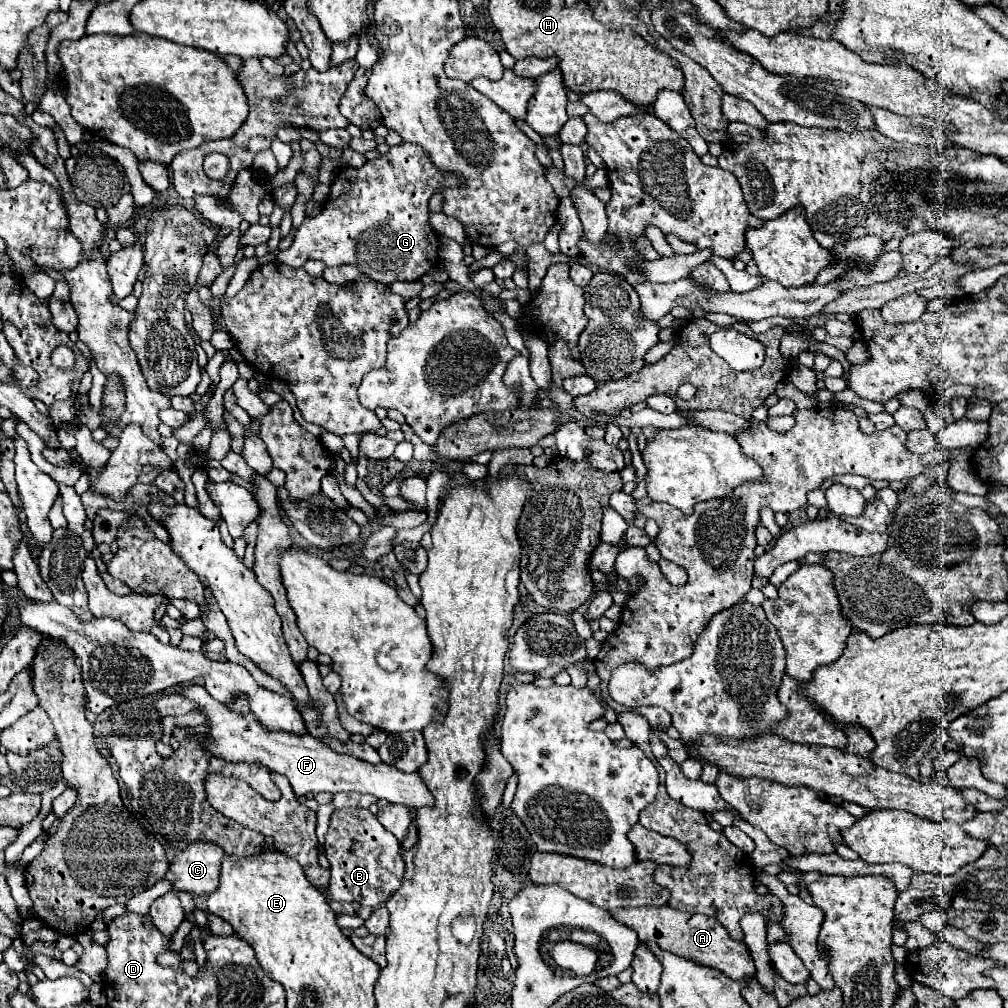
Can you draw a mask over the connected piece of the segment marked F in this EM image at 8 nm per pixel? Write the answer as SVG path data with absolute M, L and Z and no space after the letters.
M199 684L183 686L181 694L193 702L199 704L201 712L207 716L209 722L209 740L213 744L205 744L205 748L231 762L259 762L267 766L271 772L279 772L289 778L291 788L295 794L315 794L315 792L363 792L373 794L381 800L387 800L391 804L403 804L413 810L421 806L433 806L433 796L425 782L421 780L419 772L403 774L397 768L391 768L389 764L369 764L363 760L357 760L349 754L337 754L327 744L311 738L311 736L295 736L289 732L271 732L255 720L255 714L237 714L225 708L221 702L217 702L207 690Z

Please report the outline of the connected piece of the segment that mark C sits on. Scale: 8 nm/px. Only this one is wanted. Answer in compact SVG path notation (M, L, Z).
M195 842L171 862L165 880L173 884L175 894L189 892L195 896L209 896L219 886L219 864L223 856L219 846Z

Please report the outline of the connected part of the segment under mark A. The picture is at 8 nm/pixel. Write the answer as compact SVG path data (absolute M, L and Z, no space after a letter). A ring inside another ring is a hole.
M669 906L661 908L621 908L613 912L613 918L633 928L641 942L657 942L663 950L687 956L699 964L711 966L735 980L747 980L755 976L755 964L749 948L743 940L733 940L719 920L705 914L687 914Z

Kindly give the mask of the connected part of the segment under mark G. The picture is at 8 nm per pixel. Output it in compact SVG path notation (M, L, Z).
M401 142L389 148L387 154L375 160L367 160L361 168L341 168L335 182L331 184L329 202L325 202L319 216L309 218L299 226L293 236L293 244L287 250L281 250L277 260L291 268L301 268L307 260L321 260L325 266L351 264L357 266L365 276L383 284L391 284L395 280L419 280L439 262L439 238L429 226L427 202L431 194L443 190L445 184L453 186L457 184L457 178L453 178L453 174L441 174L431 164L423 148L409 142Z

